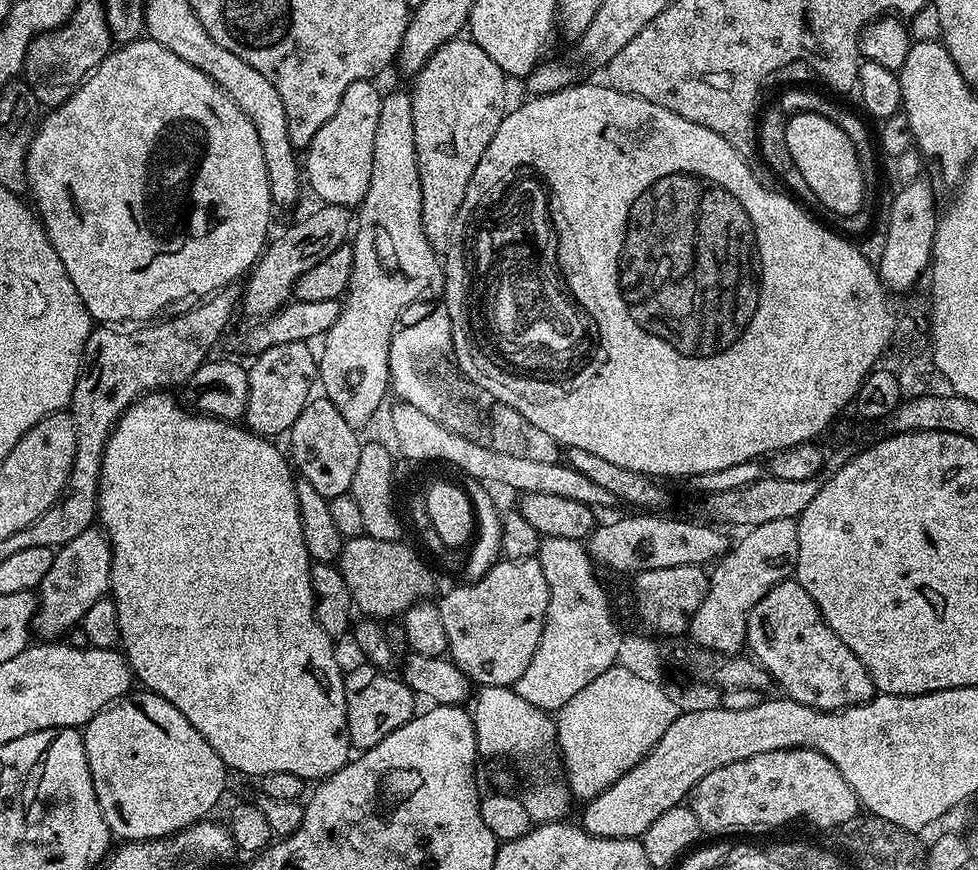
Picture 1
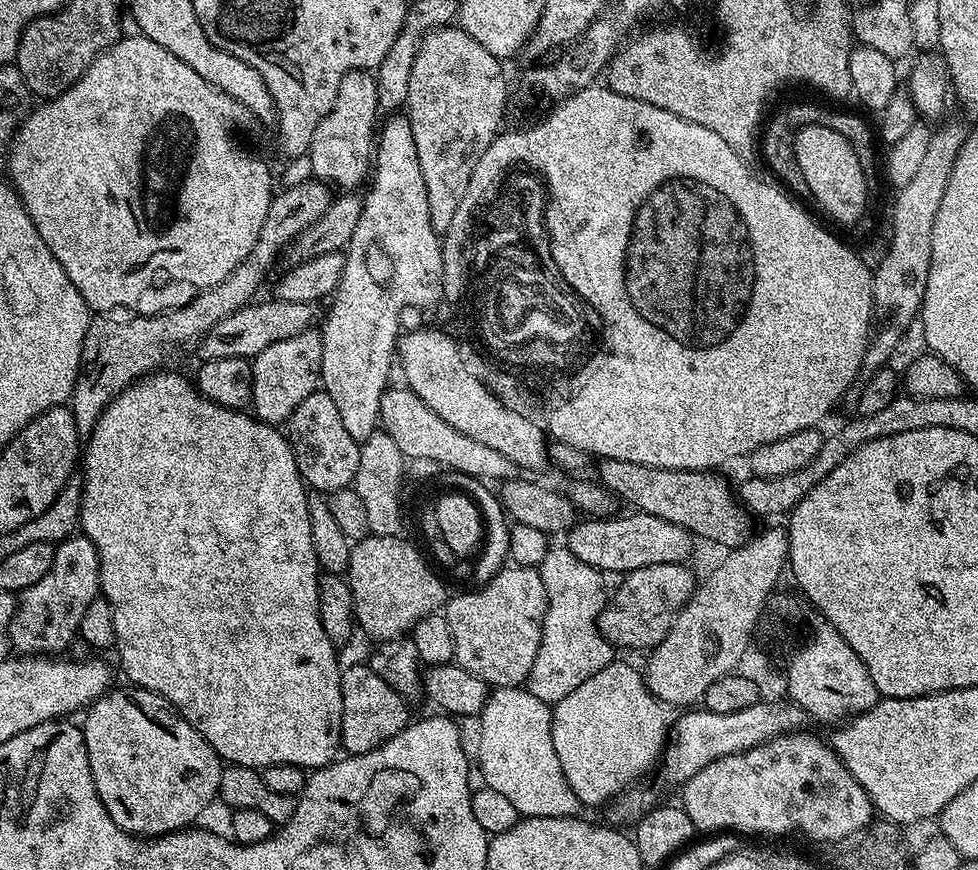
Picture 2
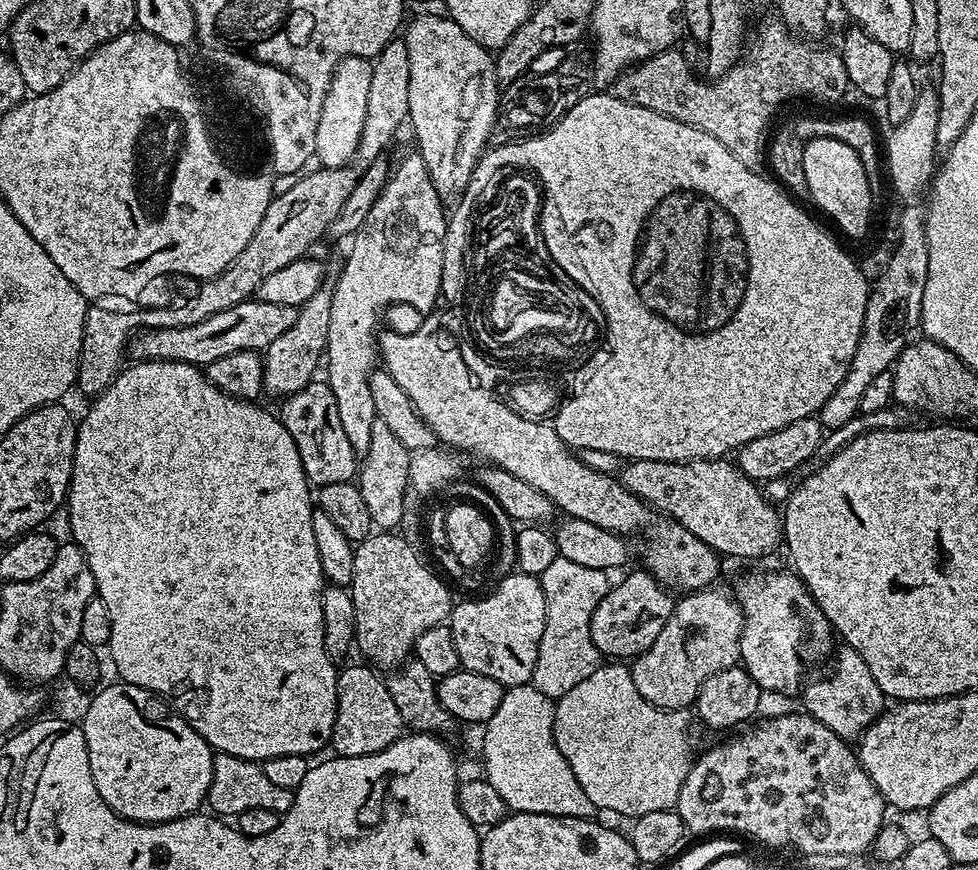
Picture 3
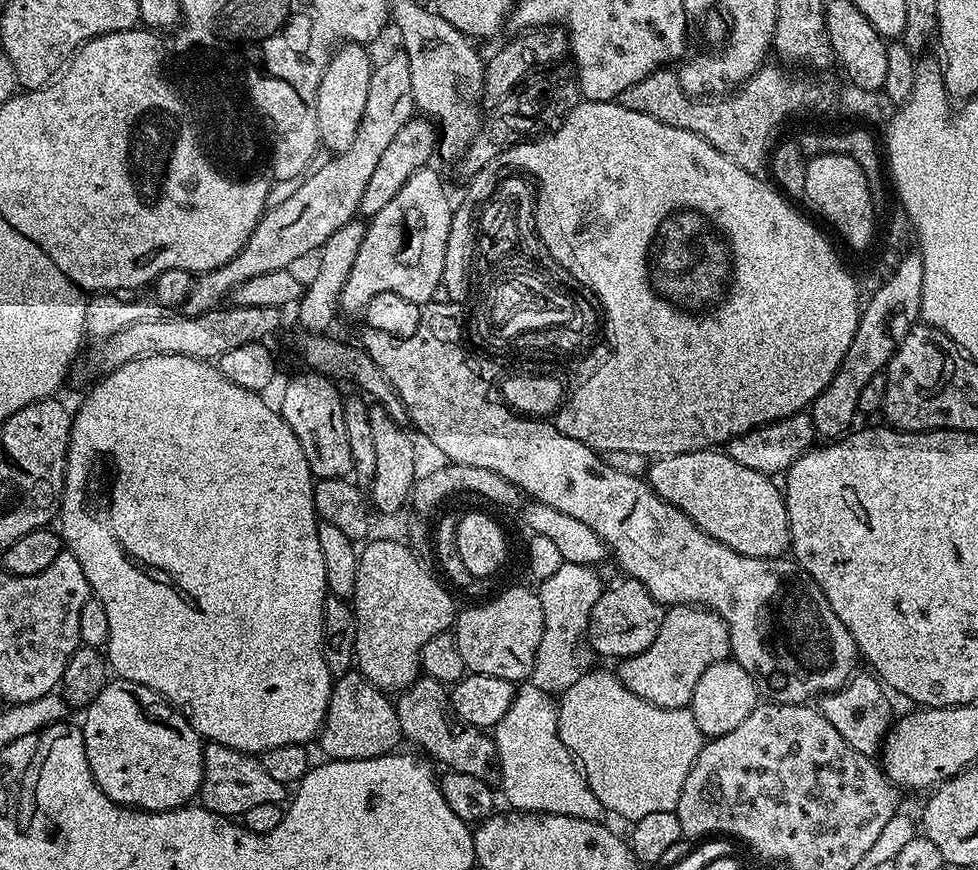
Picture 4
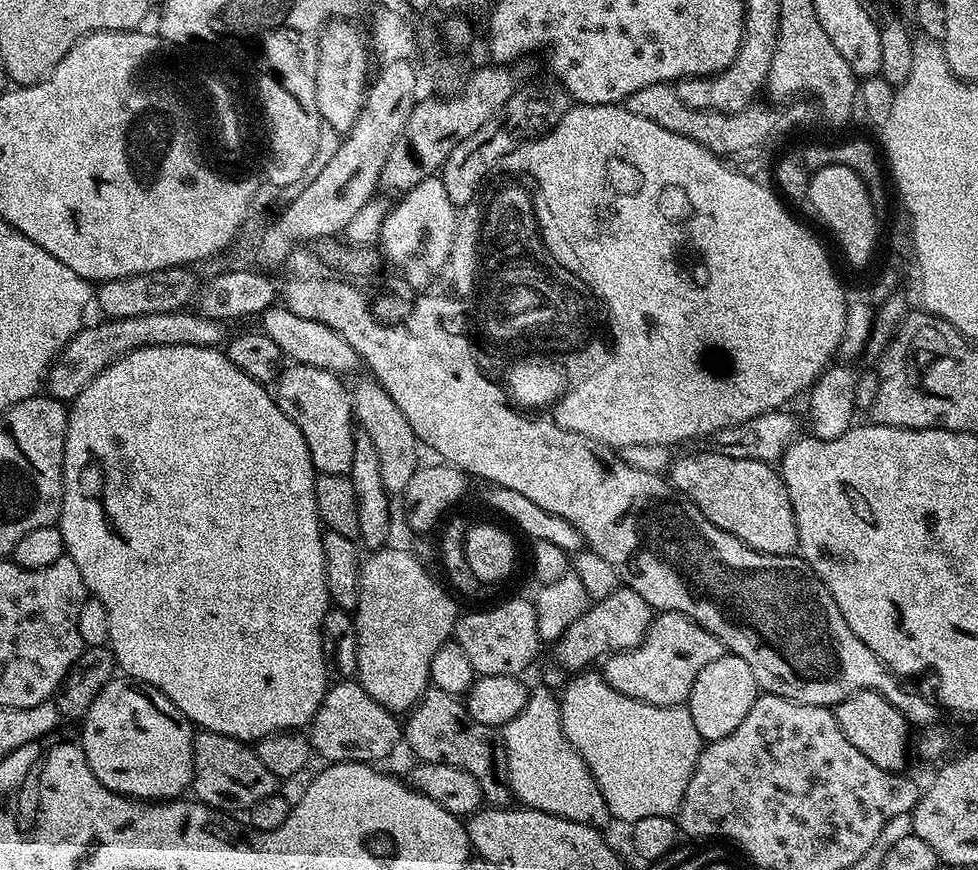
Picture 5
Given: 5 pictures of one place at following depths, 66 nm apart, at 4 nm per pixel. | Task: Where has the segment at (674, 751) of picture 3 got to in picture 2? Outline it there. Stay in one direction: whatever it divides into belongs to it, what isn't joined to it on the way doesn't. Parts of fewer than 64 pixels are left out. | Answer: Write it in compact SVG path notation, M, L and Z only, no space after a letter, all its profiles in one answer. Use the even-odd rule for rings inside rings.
M620 658L613 659L606 670L598 670L594 678L586 678L582 686L570 690L552 708L552 737L555 753L562 764L562 771L570 789L584 806L607 805L613 798L633 787L664 755L677 713L673 705L663 702L648 689L641 669L632 664L623 664Z

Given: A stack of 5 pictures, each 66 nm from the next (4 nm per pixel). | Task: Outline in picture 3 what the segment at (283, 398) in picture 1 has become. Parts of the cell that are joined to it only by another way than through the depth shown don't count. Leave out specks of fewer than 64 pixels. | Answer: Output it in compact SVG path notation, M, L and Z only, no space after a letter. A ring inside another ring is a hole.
M325 282L305 304L298 309L294 326L286 330L286 334L274 338L270 346L263 349L264 357L264 392L267 395L287 398L302 390L307 384L313 383L316 367L321 367L328 347L330 334L330 302L332 301L331 283Z

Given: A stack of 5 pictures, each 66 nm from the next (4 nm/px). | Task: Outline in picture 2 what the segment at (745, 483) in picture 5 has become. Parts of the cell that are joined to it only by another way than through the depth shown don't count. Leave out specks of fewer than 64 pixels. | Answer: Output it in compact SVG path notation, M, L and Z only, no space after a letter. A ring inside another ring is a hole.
M602 458L597 463L597 470L599 483L615 497L619 499L621 497L637 511L662 518L663 521L674 522L675 525L682 526L699 539L702 537L731 550L745 544L753 535L754 527L752 528L750 524L751 515L741 506L727 482L720 475L712 473L715 471L674 471L672 468L644 467L641 463L627 462L625 459L606 458Z

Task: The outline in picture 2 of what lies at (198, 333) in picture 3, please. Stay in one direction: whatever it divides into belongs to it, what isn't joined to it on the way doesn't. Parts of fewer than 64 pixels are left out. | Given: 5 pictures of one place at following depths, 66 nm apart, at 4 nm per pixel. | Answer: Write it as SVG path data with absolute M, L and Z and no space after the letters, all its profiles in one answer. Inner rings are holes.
M269 298L261 299L240 308L230 318L222 318L218 326L214 326L199 341L201 361L214 358L254 358L266 350L274 342L283 342L285 338L294 338L294 334L302 334L313 327L312 319L316 316L316 308L306 302L286 302Z

